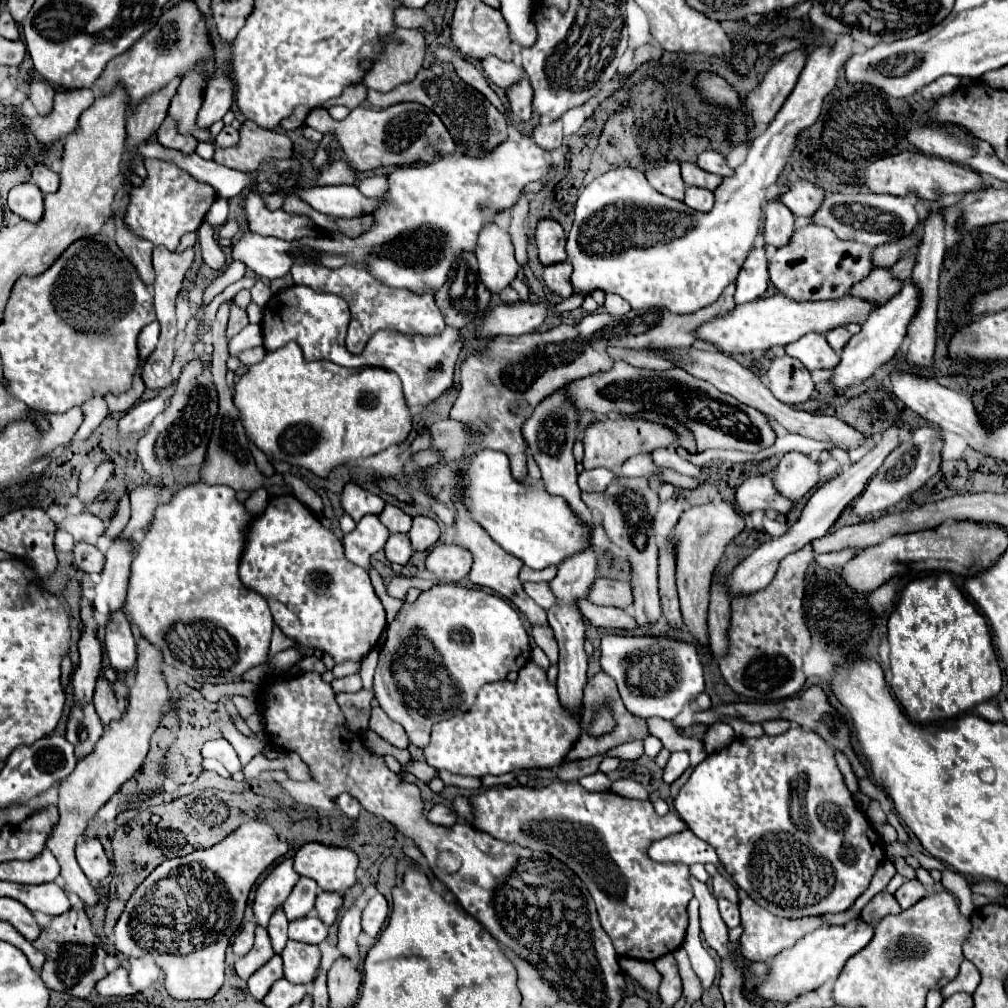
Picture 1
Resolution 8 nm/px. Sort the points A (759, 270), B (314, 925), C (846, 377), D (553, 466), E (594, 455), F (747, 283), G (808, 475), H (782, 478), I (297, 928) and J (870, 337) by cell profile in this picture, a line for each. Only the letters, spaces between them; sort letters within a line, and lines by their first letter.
A F
B I
C J
D
E
G H

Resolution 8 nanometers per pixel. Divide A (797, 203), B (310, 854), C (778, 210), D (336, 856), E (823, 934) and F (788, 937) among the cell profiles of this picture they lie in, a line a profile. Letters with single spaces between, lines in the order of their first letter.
A
B D
C
E
F

